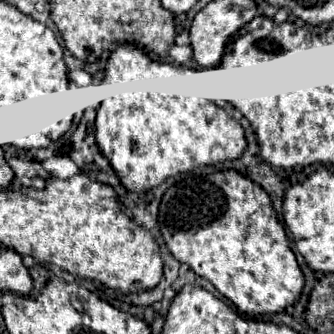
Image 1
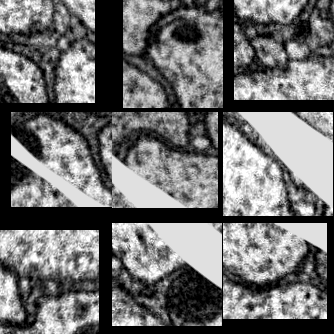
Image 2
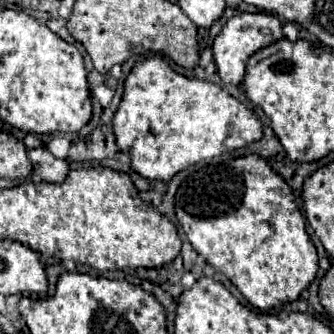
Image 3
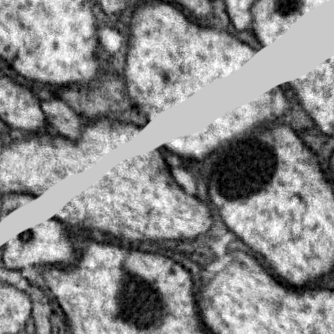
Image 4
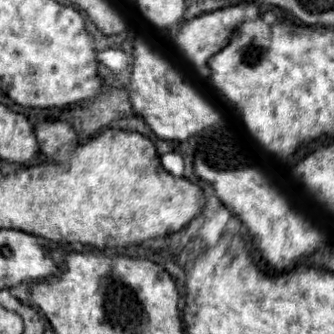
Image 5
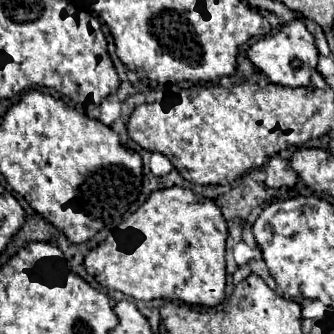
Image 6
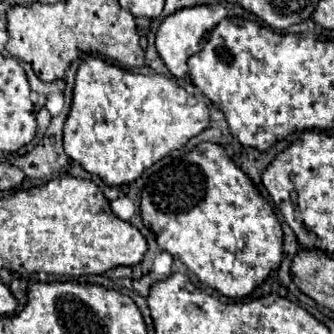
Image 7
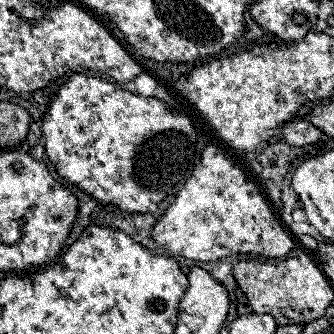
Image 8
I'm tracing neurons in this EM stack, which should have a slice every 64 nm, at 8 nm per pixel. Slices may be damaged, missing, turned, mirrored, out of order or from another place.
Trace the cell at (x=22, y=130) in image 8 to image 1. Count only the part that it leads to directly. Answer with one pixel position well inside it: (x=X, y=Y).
(x=329, y=306)

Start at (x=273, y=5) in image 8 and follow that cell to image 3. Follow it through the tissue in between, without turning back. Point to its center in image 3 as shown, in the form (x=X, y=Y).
(x=7, y=267)

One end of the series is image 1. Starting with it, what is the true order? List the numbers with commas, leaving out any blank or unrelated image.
1, 2, 3, 4, 5, 6, 7, 8

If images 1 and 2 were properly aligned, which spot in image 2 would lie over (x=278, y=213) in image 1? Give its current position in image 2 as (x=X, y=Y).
(x=94, y=153)

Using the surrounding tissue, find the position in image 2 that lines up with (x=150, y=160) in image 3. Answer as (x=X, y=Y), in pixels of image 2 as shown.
(x=137, y=261)

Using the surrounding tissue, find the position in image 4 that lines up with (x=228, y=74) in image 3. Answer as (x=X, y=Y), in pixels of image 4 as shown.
(x=242, y=22)

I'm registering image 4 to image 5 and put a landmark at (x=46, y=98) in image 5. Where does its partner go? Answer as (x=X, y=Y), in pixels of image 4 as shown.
(x=47, y=73)

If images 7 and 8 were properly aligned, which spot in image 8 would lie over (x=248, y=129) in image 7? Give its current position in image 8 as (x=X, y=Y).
(x=108, y=242)

